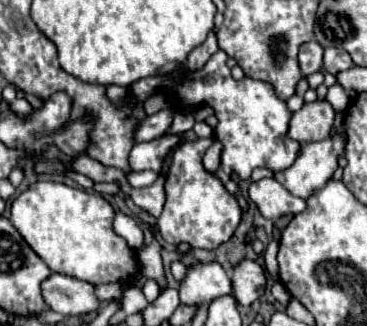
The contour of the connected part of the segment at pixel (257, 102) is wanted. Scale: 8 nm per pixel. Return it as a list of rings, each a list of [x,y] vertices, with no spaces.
[[[217,50],[203,68],[189,72],[185,66],[179,68],[179,74],[161,74],[161,76],[149,76],[141,78],[129,86],[117,86],[109,84],[105,86],[107,98],[113,102],[113,106],[127,106],[131,100],[145,102],[155,92],[165,92],[177,110],[193,110],[199,104],[207,104],[217,114],[217,140],[223,144],[221,154],[221,168],[225,174],[235,172],[241,180],[249,180],[253,168],[269,168],[273,172],[287,170],[301,146],[287,138],[287,128],[291,120],[291,112],[287,110],[285,102],[279,100],[273,92],[273,86],[261,80],[243,78],[233,80],[231,70],[227,68],[227,54],[223,50]]]

